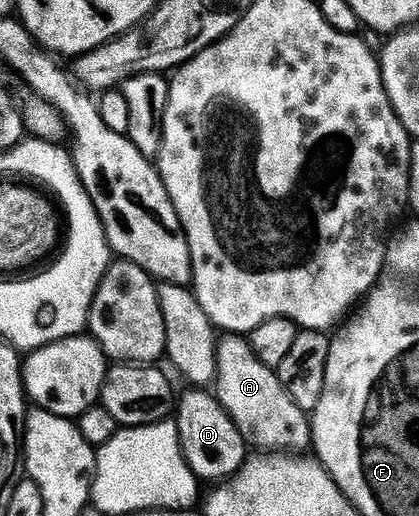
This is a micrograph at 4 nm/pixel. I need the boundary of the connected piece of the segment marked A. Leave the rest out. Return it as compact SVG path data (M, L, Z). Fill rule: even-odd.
M223 334L218 340L218 374L216 380L216 398L226 412L232 417L236 429L246 439L251 448L259 447L262 453L306 453L311 450L310 419L307 412L301 411L288 397L284 385L278 379L275 368L262 364L249 342L243 336Z

